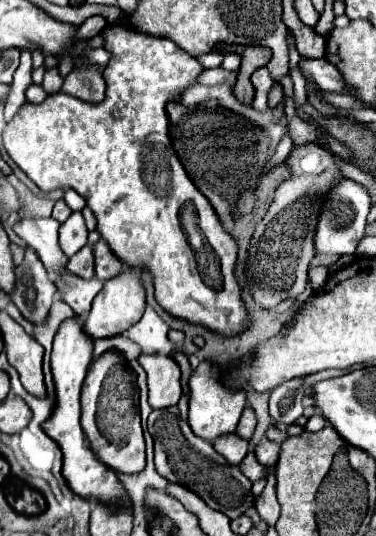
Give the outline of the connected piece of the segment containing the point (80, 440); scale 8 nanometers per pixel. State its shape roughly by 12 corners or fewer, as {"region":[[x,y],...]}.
{"region":[[66,320],[50,356],[56,406],[42,424],[62,450],[80,498],[130,504],[80,428],[80,388],[92,362],[82,322]]}

